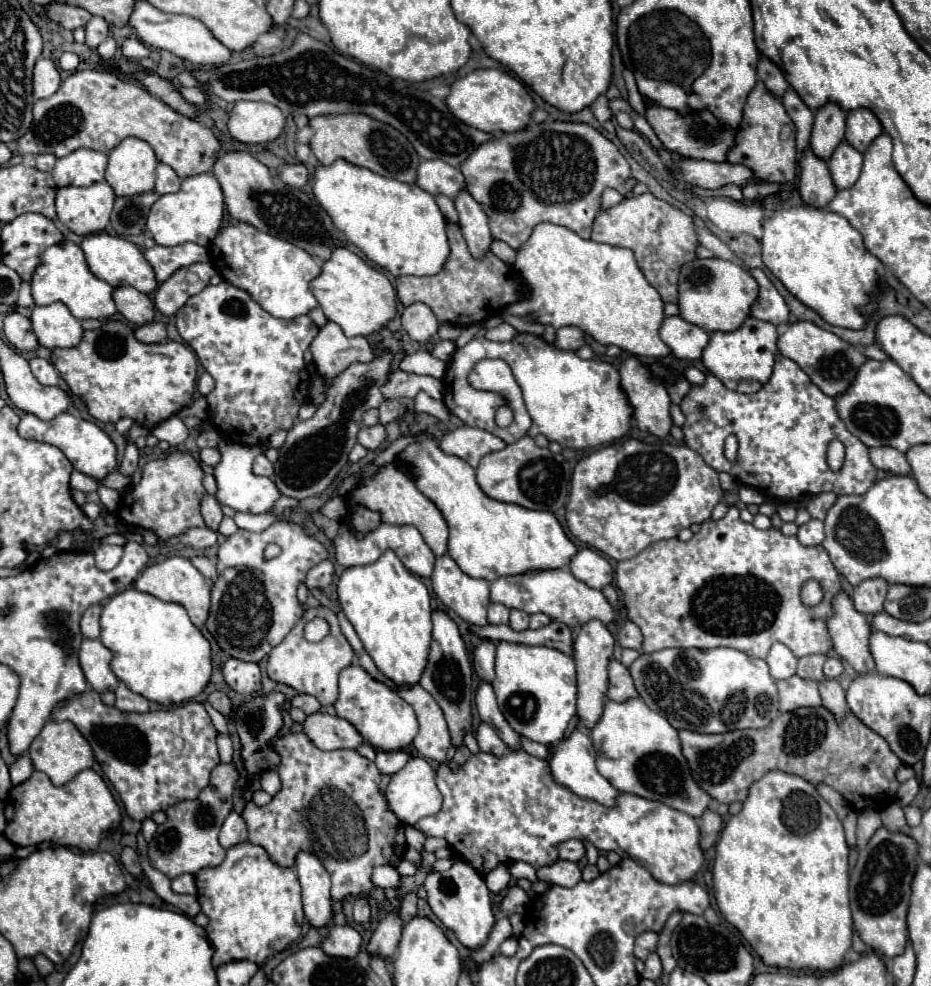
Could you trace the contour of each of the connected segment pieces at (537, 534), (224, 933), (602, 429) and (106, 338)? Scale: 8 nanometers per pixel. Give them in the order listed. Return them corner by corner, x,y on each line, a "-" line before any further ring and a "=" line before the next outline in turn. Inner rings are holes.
416,433
416,441
396,455
396,463
408,469
418,491
440,509
448,523
448,555
470,577
494,581
500,575
518,575
530,569
564,567
578,551
550,511
532,511
490,499
478,487
476,471
464,459
444,453
436,437
=
244,841
238,843
236,847
230,847
226,859
218,867
200,869
196,873
196,887
198,887
198,901
202,913
206,913
210,919
206,933
214,945
214,957
212,957
214,967
220,967
222,963
230,963
230,961
252,961
256,965
262,965
266,959
284,951
292,941
300,937
304,911
300,901
298,877
294,869
276,865
268,857
266,849
260,845
=
518,333
510,343
494,343
486,337
474,337
470,343
454,351
444,373
444,403
450,413
460,417
466,425
474,425
474,409
470,415
468,393
474,395
476,391
464,391
464,395
458,395
458,383
466,381
468,371
480,359
502,359
510,365
532,417
532,427
528,431
530,437
544,433
550,441
556,439
562,447
586,449
622,439
630,431
632,411
628,411
628,399
624,399
624,391
620,391
620,375
616,375
616,369
606,361
584,361
576,353
556,349
532,333
=
108,319
98,329
84,331
82,341
72,349
54,349
52,363
56,365
66,385
70,387
70,393
84,399
88,413
94,419
102,423
116,423
122,417
130,417
134,419
134,423
146,429
154,429
168,417
176,415
182,407
190,405
196,389
196,377
198,377
198,361
188,345
176,341
164,341
152,345
140,343
134,337
132,325
120,319

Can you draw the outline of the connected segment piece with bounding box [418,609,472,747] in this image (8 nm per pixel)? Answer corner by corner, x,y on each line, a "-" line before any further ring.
440,609
432,611
432,645
430,645
430,655
428,655
428,665
418,681
418,685
422,689
426,689
442,707
448,727
450,727
450,735
452,735
452,743
454,745
462,745
462,737
466,731
470,731
472,727
472,665
468,659
468,651
466,645
460,637
458,625

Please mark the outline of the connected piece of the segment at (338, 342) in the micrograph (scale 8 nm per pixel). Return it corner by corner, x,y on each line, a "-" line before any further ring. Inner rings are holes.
328,321
310,345
318,373
324,379
340,375
350,363
372,359
374,351
364,337
346,337
340,325

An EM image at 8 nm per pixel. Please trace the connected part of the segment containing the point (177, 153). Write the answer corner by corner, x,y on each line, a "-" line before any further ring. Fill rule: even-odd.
84,69
70,73
52,97
34,103
34,121
18,141
18,153
54,153
56,157
66,157
80,147
110,153
126,137
138,137
150,143
158,161
170,165
182,179
208,173
220,149
218,139
208,127
180,115
144,87
108,71

